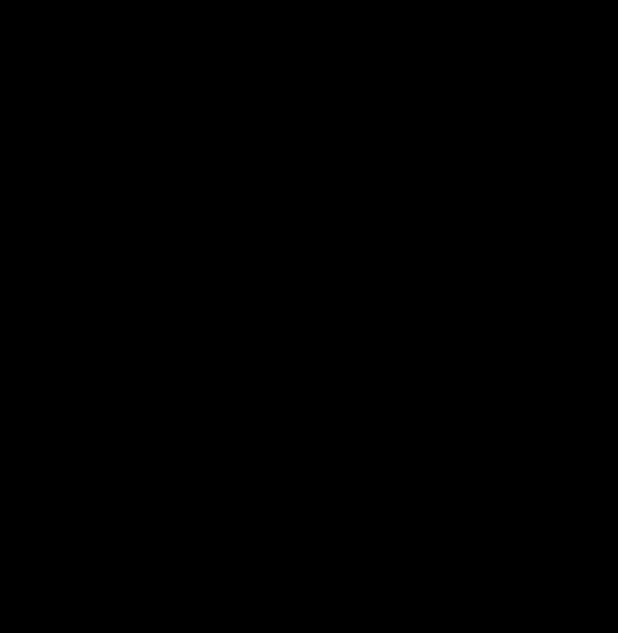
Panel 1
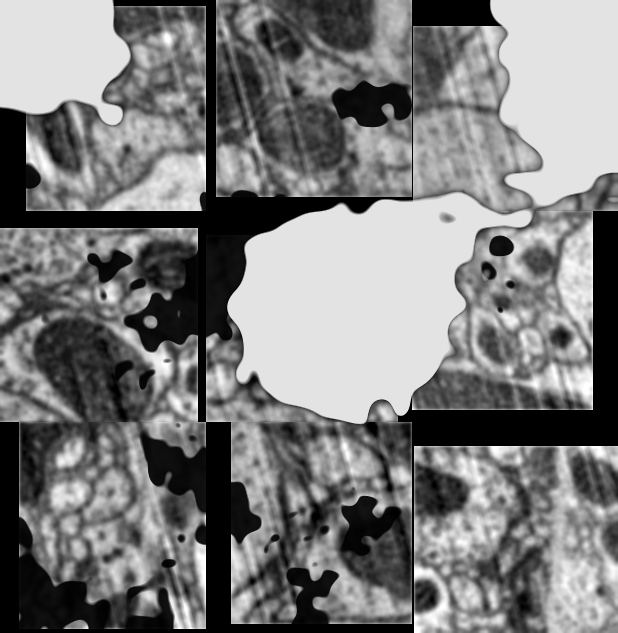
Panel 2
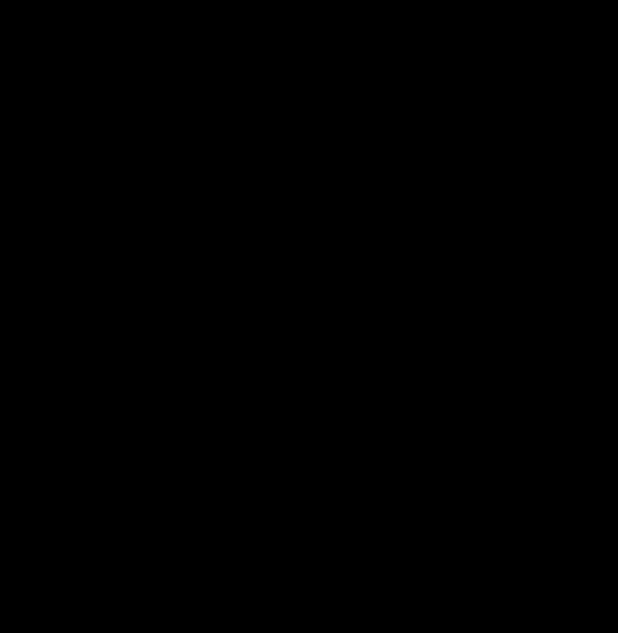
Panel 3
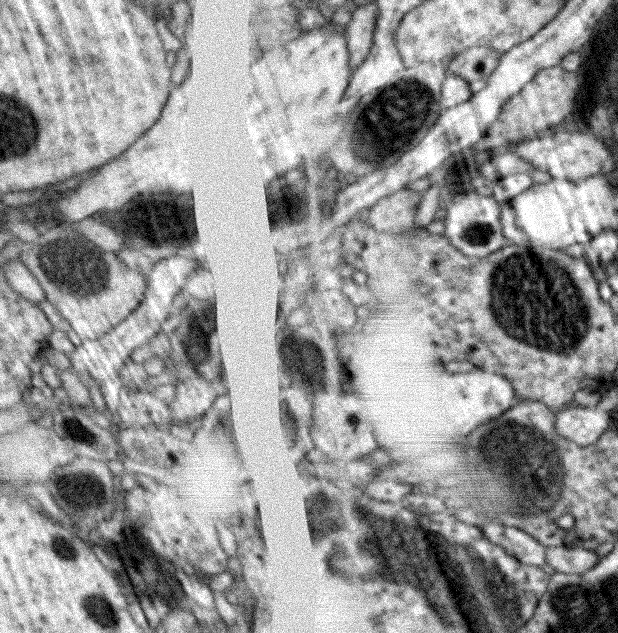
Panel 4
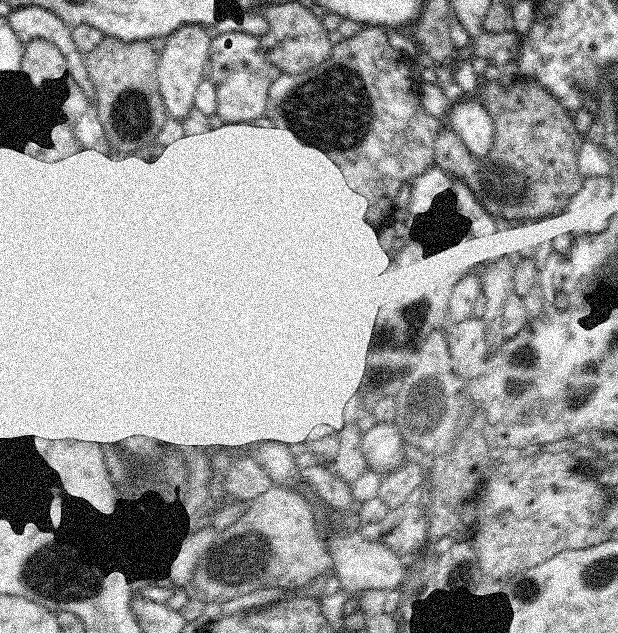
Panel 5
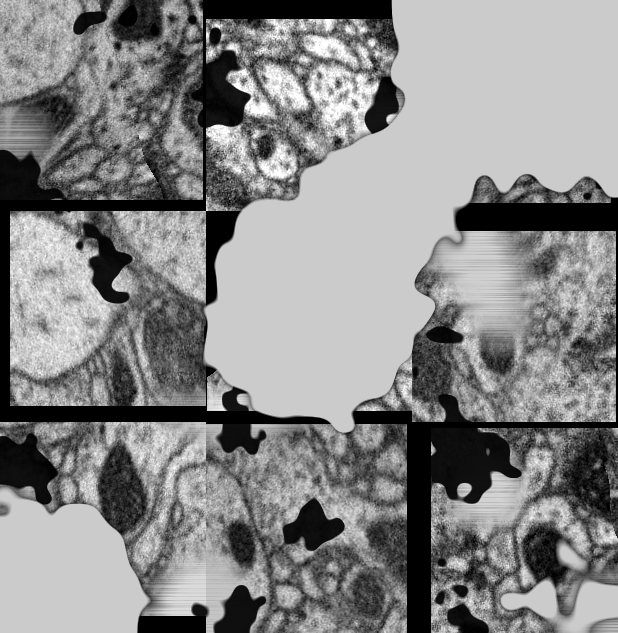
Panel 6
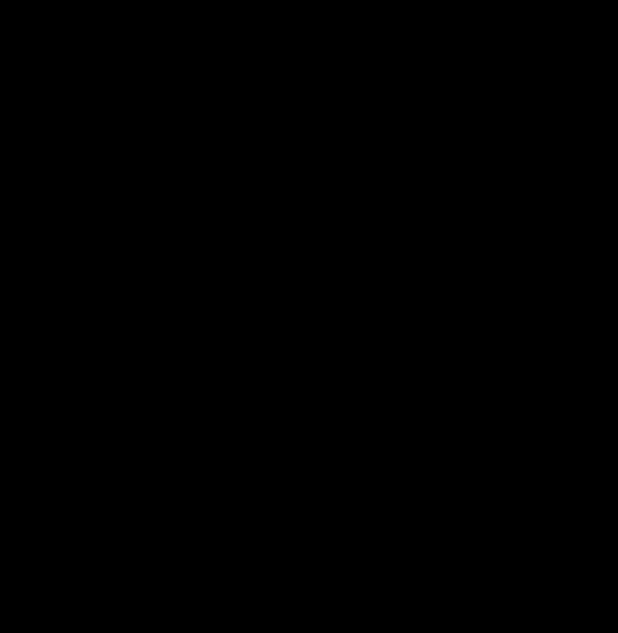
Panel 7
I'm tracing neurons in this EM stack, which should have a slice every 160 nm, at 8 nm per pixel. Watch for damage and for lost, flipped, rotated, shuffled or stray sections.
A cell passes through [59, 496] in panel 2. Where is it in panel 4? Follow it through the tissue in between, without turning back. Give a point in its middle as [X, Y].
[476, 62]

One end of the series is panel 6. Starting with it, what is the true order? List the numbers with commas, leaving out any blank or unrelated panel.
6, 2, 4, 5

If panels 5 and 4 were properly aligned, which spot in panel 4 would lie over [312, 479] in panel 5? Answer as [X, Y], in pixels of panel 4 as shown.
[166, 314]

